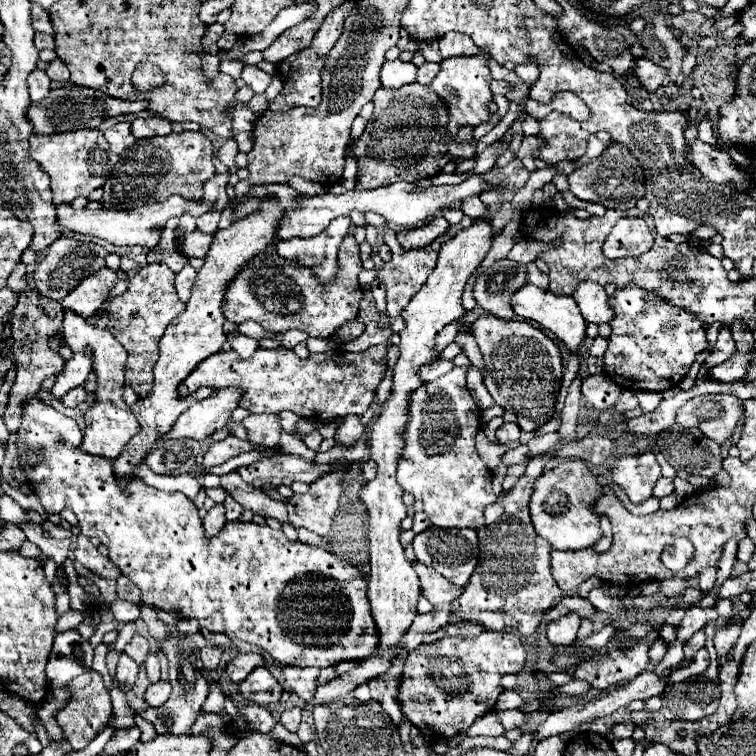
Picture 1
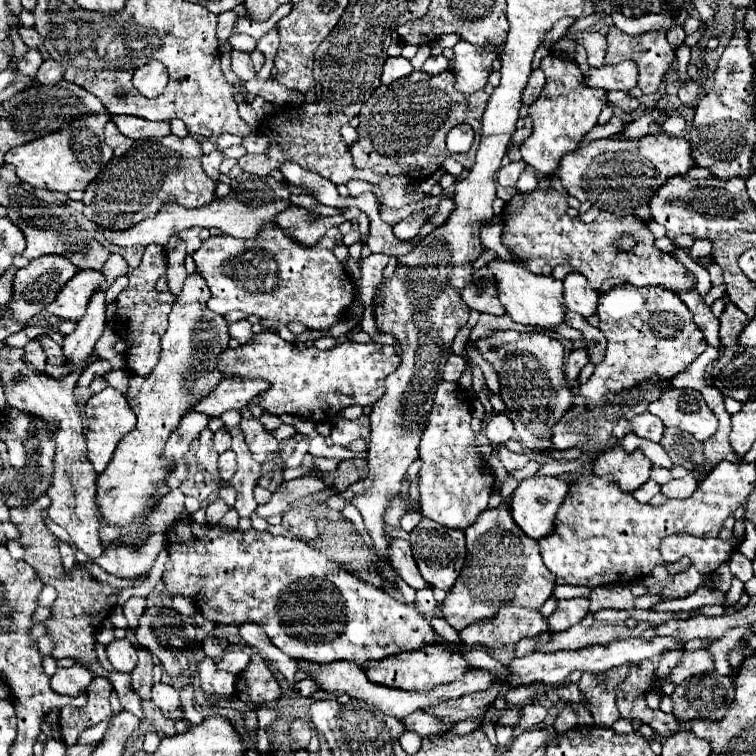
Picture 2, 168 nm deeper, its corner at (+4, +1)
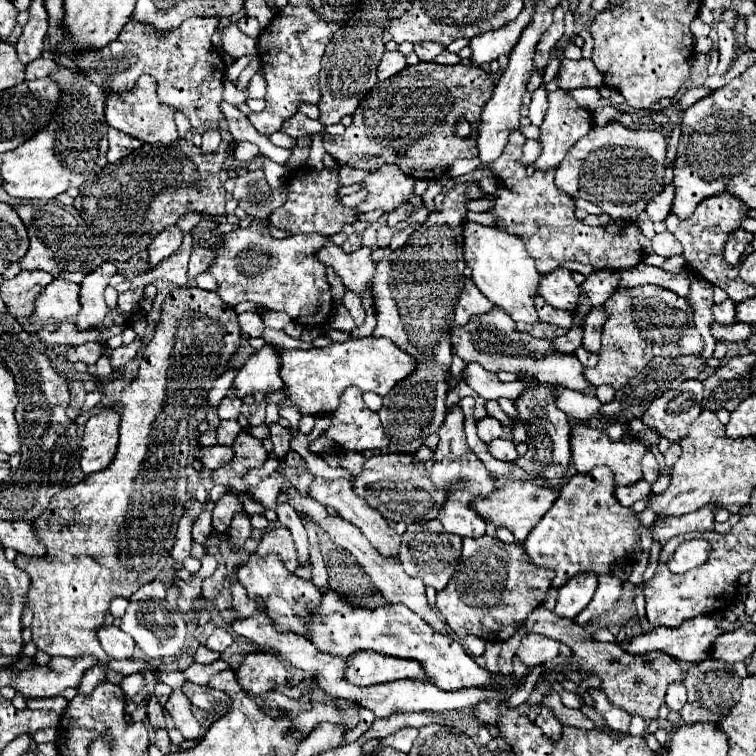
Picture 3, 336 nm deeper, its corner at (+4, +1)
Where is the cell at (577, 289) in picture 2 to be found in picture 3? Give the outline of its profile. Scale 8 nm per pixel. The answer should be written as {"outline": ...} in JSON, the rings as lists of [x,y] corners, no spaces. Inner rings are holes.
{"outline":[[[557,267],[555,271],[541,277],[539,283],[539,295],[557,309],[575,311],[581,303],[581,289],[573,281],[571,273],[567,269]]]}

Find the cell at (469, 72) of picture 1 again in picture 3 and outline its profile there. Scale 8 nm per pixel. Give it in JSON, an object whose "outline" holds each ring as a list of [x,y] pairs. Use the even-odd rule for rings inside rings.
{"outline":[[[525,5],[515,21],[507,23],[505,27],[501,27],[497,31],[487,31],[483,35],[473,37],[469,41],[471,63],[475,67],[483,67],[483,65],[493,63],[499,55],[507,55],[513,49],[513,45],[517,43],[525,25],[531,21],[531,15],[533,15],[533,5]]]}

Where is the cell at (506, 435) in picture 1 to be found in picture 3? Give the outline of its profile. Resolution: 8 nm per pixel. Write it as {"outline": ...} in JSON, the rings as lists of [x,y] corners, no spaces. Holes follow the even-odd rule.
{"outline":[[[483,417],[483,419],[477,421],[477,429],[479,429],[481,441],[491,443],[493,439],[503,437],[503,429],[505,429],[505,427],[501,425],[501,421],[497,421],[497,419],[493,419],[493,417]]]}

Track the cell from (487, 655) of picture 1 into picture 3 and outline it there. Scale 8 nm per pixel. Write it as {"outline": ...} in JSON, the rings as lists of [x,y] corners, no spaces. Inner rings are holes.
{"outline":[[[361,651],[347,659],[345,677],[353,685],[377,685],[397,679],[427,679],[427,671],[413,659],[379,655],[373,651]]]}

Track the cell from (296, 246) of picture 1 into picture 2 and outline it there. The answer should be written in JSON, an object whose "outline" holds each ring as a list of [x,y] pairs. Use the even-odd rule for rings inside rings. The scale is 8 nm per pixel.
{"outline":[[[289,207],[275,217],[279,227],[293,239],[305,245],[313,245],[325,235],[329,227],[343,223],[343,217],[309,217],[303,207]]]}

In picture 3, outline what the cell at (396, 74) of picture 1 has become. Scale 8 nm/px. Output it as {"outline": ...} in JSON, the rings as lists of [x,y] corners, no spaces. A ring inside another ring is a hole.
{"outline":[[[385,51],[383,57],[381,57],[381,61],[379,61],[379,67],[377,67],[377,77],[379,77],[381,81],[385,81],[385,79],[397,75],[399,71],[403,71],[405,67],[407,67],[405,55],[401,55],[399,51],[395,51],[395,53]]]}

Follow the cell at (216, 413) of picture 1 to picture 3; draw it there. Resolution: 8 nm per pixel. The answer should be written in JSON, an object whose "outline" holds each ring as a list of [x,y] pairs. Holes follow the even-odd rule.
{"outline":[[[265,345],[255,351],[247,363],[237,371],[233,387],[239,399],[255,393],[281,391],[283,381],[279,377],[279,349],[275,345]]]}

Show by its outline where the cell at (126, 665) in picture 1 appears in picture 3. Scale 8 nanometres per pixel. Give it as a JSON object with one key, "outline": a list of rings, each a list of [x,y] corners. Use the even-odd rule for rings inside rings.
{"outline":[[[101,627],[99,641],[111,659],[131,659],[135,655],[135,643],[119,627]]]}

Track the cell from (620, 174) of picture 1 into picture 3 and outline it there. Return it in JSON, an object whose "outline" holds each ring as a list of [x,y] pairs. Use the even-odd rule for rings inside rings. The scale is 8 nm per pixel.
{"outline":[[[613,121],[605,127],[593,127],[589,135],[581,137],[565,155],[555,171],[555,183],[561,191],[571,197],[581,197],[601,207],[609,213],[613,221],[637,221],[639,213],[645,211],[647,203],[661,191],[665,177],[665,159],[667,159],[667,139],[661,131],[633,131]]]}

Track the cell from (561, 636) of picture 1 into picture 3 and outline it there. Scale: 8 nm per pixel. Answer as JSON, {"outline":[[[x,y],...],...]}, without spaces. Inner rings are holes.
{"outline":[[[593,573],[575,575],[571,583],[565,583],[565,587],[559,587],[559,599],[553,613],[557,617],[573,619],[589,605],[595,589],[597,589],[597,577]]]}

